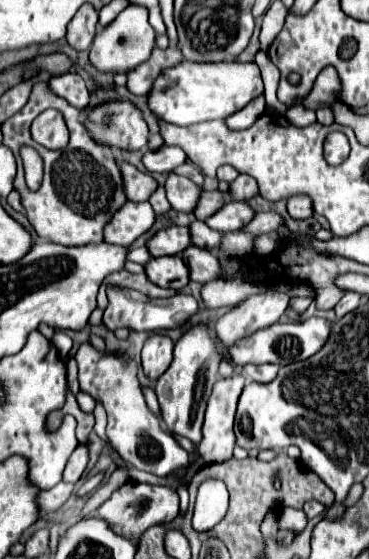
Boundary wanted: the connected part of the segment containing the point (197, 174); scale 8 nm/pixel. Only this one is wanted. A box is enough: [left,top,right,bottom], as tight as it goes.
[173,163,203,185]

